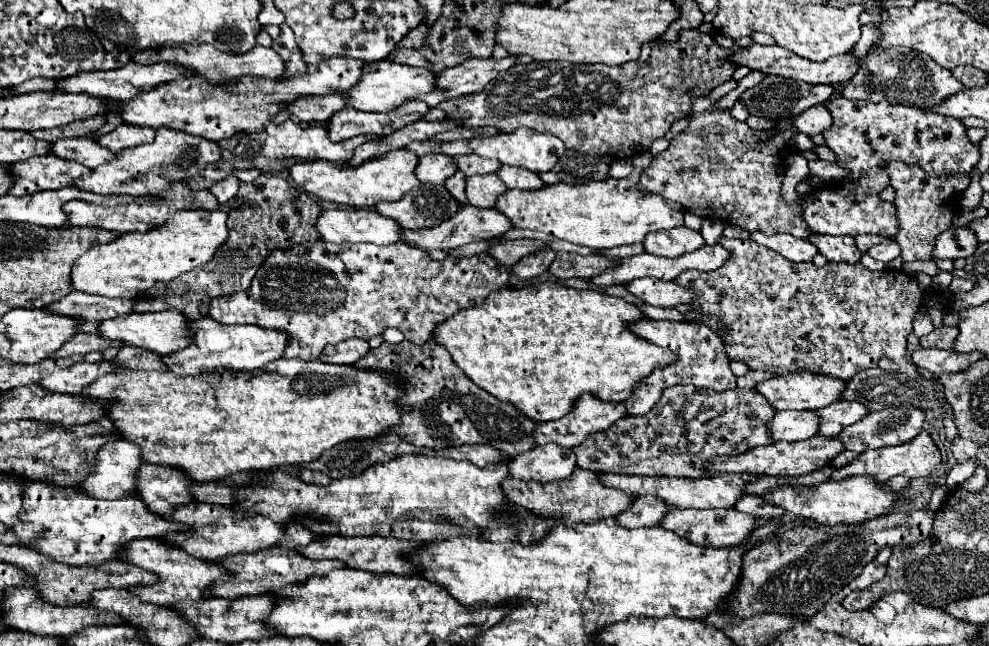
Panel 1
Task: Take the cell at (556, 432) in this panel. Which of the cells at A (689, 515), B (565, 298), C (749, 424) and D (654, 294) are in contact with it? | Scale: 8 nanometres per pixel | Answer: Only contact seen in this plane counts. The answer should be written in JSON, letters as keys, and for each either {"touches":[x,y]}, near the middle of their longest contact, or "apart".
{"A":"apart","B":{"touches":[573,403]},"C":{"touches":[598,430]},"D":"apart"}

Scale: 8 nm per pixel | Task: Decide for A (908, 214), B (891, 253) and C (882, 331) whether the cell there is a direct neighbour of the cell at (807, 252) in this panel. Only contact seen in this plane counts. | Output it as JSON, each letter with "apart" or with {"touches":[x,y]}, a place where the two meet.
{"A":"apart","B":"apart","C":{"touches":[778,252]}}

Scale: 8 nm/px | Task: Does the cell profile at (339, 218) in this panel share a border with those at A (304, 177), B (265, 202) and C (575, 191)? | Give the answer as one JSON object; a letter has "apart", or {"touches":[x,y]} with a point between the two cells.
{"A":{"touches":[357,207]},"B":{"touches":[314,224]},"C":"apart"}

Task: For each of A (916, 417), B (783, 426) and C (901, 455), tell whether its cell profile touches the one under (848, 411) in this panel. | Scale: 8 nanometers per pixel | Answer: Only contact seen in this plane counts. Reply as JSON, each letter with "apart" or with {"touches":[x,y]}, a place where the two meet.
{"A":{"touches":[852,423]},"B":{"touches":[818,420]},"C":"apart"}

